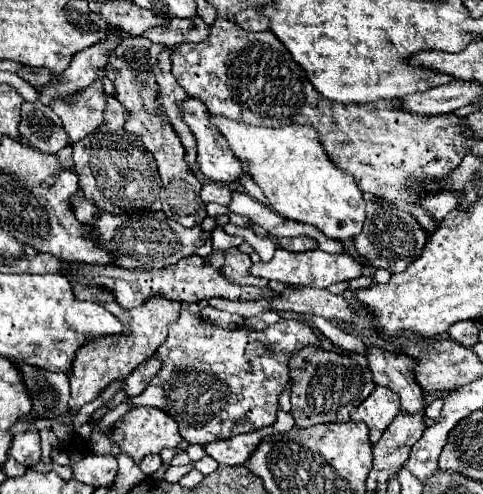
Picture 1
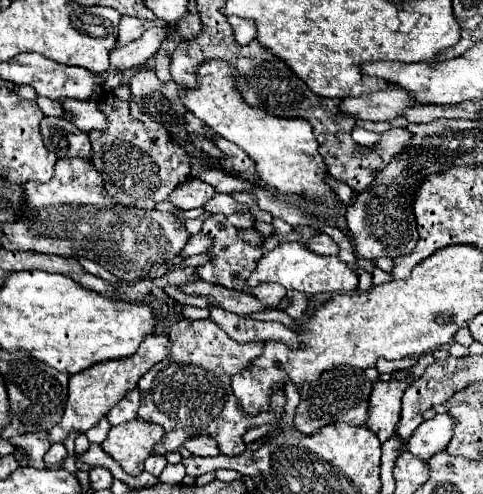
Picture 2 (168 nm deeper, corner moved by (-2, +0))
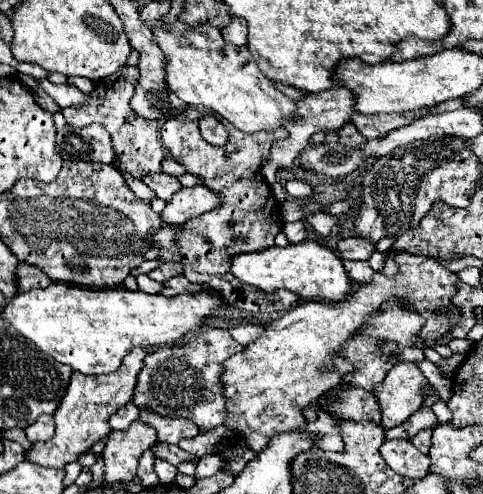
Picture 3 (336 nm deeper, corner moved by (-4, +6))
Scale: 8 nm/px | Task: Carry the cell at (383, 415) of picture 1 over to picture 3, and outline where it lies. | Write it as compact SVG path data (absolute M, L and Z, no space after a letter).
M398 362L374 388L374 396L382 408L382 428L400 426L420 410L426 388L428 380L414 362Z

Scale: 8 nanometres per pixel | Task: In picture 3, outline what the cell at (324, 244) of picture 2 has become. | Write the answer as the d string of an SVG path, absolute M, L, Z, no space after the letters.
M344 238L338 242L338 250L340 250L342 258L368 260L372 256L372 252L376 250L376 244L364 240L364 238Z

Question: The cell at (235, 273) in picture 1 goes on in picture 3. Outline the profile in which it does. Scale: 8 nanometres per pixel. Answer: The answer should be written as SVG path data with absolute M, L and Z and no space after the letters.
M186 106L184 112L168 118L160 132L162 132L162 142L168 148L168 154L178 164L182 164L188 174L200 178L200 182L206 188L210 188L214 194L220 194L222 202L216 210L210 210L208 214L200 214L200 218L192 218L180 226L172 226L172 224L162 226L152 238L152 248L160 250L158 258L162 264L182 262L182 274L190 282L204 284L222 292L224 300L230 306L236 306L246 312L286 312L298 302L296 294L288 290L266 294L254 286L240 284L230 274L230 262L234 254L254 252L274 246L274 238L282 230L284 224L280 214L282 206L274 198L260 168L264 164L264 158L270 156L272 142L278 140L280 136L286 136L288 132L282 128L262 134L244 134L236 130L230 122L222 122L230 132L230 140L222 148L210 146L200 136L198 120L204 114L212 116L212 112L214 110L208 110L204 106Z

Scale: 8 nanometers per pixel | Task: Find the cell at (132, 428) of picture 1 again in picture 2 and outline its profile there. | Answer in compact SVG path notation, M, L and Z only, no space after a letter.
M134 418L130 422L112 426L102 448L130 474L138 476L144 470L144 460L152 456L154 444L164 438L164 428L158 424L144 424Z

